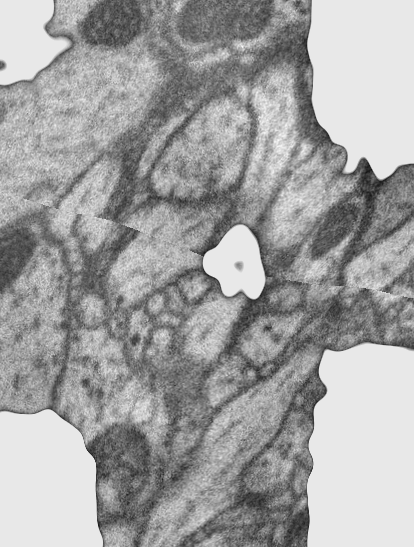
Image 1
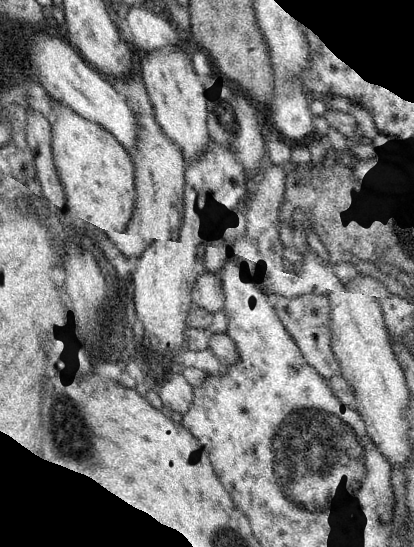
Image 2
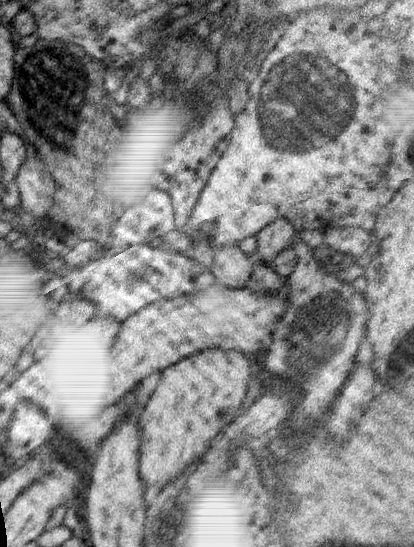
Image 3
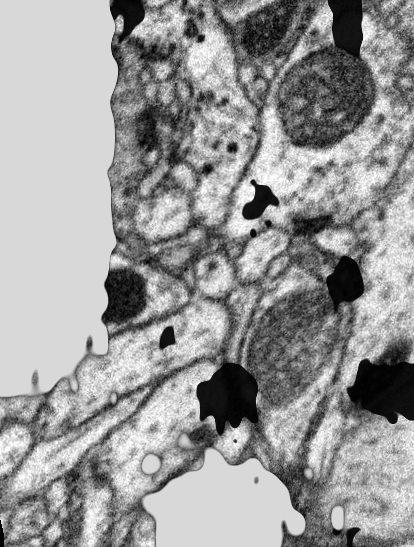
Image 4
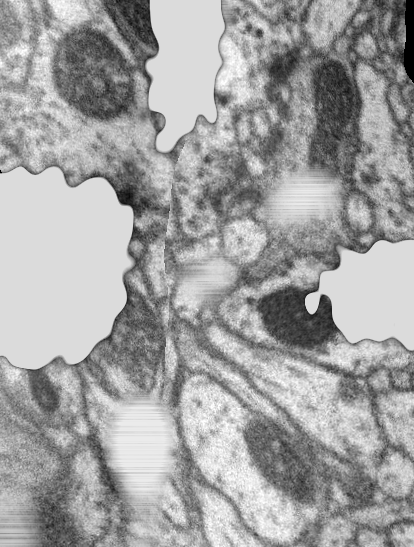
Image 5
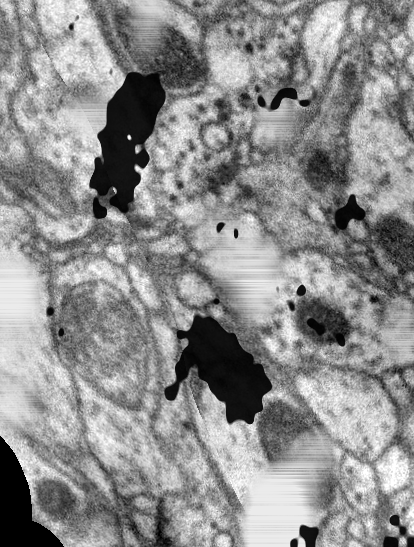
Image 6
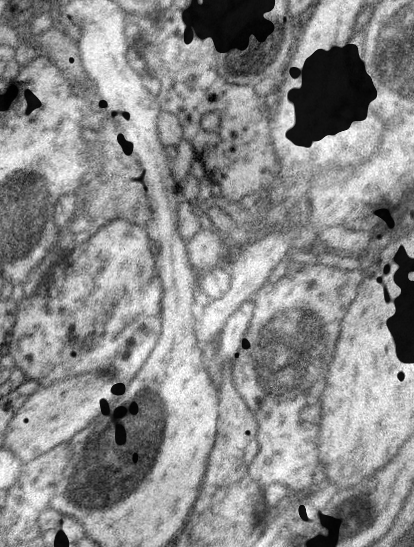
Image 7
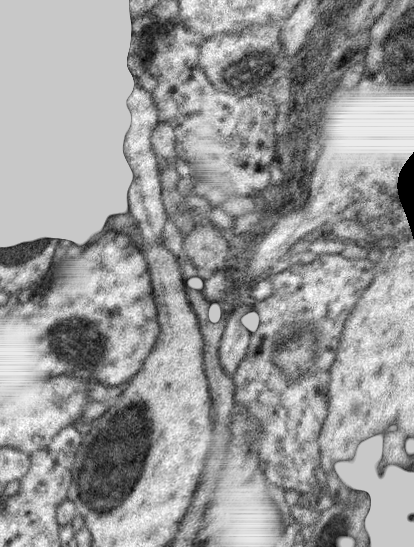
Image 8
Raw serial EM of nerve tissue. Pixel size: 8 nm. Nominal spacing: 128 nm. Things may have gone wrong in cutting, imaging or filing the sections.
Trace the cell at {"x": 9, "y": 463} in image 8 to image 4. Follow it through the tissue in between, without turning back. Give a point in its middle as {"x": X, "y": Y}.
{"x": 13, "y": 446}

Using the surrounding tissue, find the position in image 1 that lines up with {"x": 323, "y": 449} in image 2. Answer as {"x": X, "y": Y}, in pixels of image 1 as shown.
{"x": 124, "y": 470}

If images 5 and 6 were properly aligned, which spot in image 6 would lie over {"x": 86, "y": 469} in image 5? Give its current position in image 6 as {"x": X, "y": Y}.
{"x": 97, "y": 485}

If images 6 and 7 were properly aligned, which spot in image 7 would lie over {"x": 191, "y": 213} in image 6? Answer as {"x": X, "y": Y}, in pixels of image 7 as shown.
{"x": 225, "y": 203}

